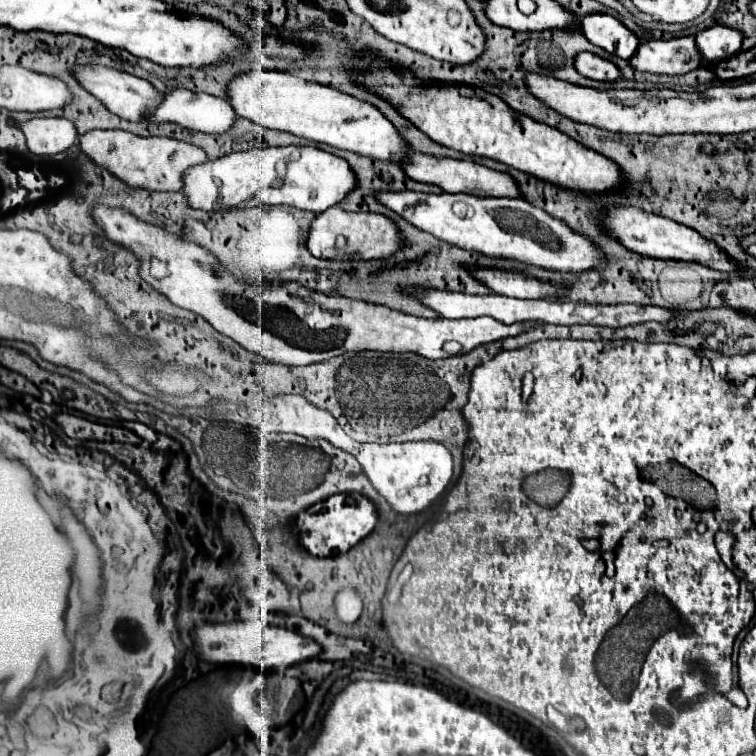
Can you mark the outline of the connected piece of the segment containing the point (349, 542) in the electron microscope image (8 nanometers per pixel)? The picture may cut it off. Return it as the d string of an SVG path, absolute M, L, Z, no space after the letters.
M340 493L340 495L332 495L322 503L316 503L312 507L308 507L306 511L298 513L296 517L296 531L298 531L298 539L302 543L302 547L306 547L312 555L316 557L328 557L334 555L336 549L338 551L348 551L354 545L358 545L358 541L366 539L378 525L380 521L380 513L376 509L376 505L362 493Z

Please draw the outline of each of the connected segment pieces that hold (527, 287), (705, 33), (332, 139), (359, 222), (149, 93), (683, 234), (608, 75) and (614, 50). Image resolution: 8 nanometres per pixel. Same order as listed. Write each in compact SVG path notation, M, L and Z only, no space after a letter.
M480 269L476 277L486 283L494 293L502 293L506 297L516 299L544 299L548 295L556 295L558 291L550 285L544 285L532 277L512 275L504 271L492 271L492 269Z
M714 25L696 33L696 45L704 61L720 61L740 51L742 35L736 29Z
M266 69L244 73L228 85L228 99L238 117L252 119L268 129L288 131L292 135L326 143L336 149L374 157L376 161L402 167L410 159L410 151L414 153L414 149L402 141L398 129L380 113L378 107L332 87L304 81L290 73L276 73Z
M340 207L326 209L316 215L310 225L310 237L306 243L308 251L318 259L330 261L372 261L386 259L404 247L402 233L398 225L380 213L348 213Z
M102 65L76 67L74 75L84 85L84 89L88 89L96 99L100 99L114 115L118 115L126 121L148 121L148 117L154 113L154 109L158 109L158 105L162 103L162 97L164 97L154 85L150 85L150 81L128 75L124 71L108 69Z
M612 207L606 211L604 215L604 223L606 223L606 229L612 237L620 239L620 243L626 247L626 249L632 249L640 255L648 255L648 257L654 257L654 259L672 259L672 261L686 261L686 263L698 263L702 267L708 267L708 269L714 269L714 271L720 271L720 273L728 273L728 275L740 275L744 277L746 269L734 261L724 249L720 249L714 241L706 239L706 237L700 237L698 231L686 227L686 225L680 225L672 219L666 219L666 217L658 217L658 215L652 215L652 213L646 213L638 207Z
M578 53L574 65L576 65L576 71L588 79L596 79L596 81L620 79L618 67L612 61L606 61L594 53Z
M592 13L582 17L582 35L592 45L620 59L630 59L640 43L640 39L630 29L606 13Z

